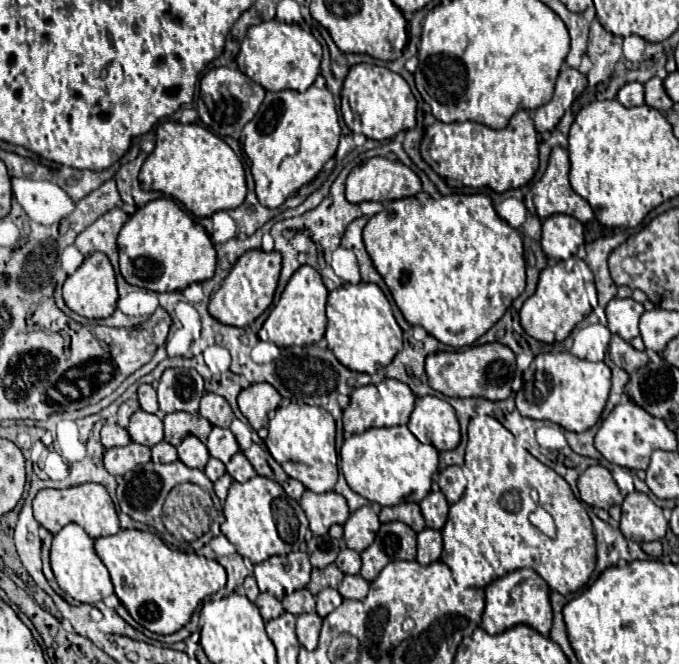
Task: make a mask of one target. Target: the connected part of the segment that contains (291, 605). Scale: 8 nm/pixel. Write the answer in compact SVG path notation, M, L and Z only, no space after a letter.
M302 588L302 590L296 590L296 592L288 594L288 596L284 596L282 606L284 606L286 612L290 612L294 616L298 616L302 612L314 612L316 596L312 596L308 588Z

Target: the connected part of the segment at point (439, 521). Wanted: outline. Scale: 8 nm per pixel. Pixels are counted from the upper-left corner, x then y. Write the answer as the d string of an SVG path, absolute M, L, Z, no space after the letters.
M430 492L420 502L420 510L422 510L422 516L426 520L426 526L440 530L446 522L446 516L448 516L448 502L446 502L442 492Z

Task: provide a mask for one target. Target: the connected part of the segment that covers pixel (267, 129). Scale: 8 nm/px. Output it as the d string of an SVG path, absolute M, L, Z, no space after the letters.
M310 86L306 92L266 92L256 116L244 126L244 152L256 182L256 196L262 206L280 208L284 200L314 180L322 166L336 154L341 128L328 88Z

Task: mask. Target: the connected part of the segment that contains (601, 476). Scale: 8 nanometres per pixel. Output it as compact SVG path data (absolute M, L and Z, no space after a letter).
M600 464L590 466L588 470L584 470L584 474L580 474L578 490L580 490L582 502L586 502L592 508L608 510L610 506L622 504L624 500L610 470Z

